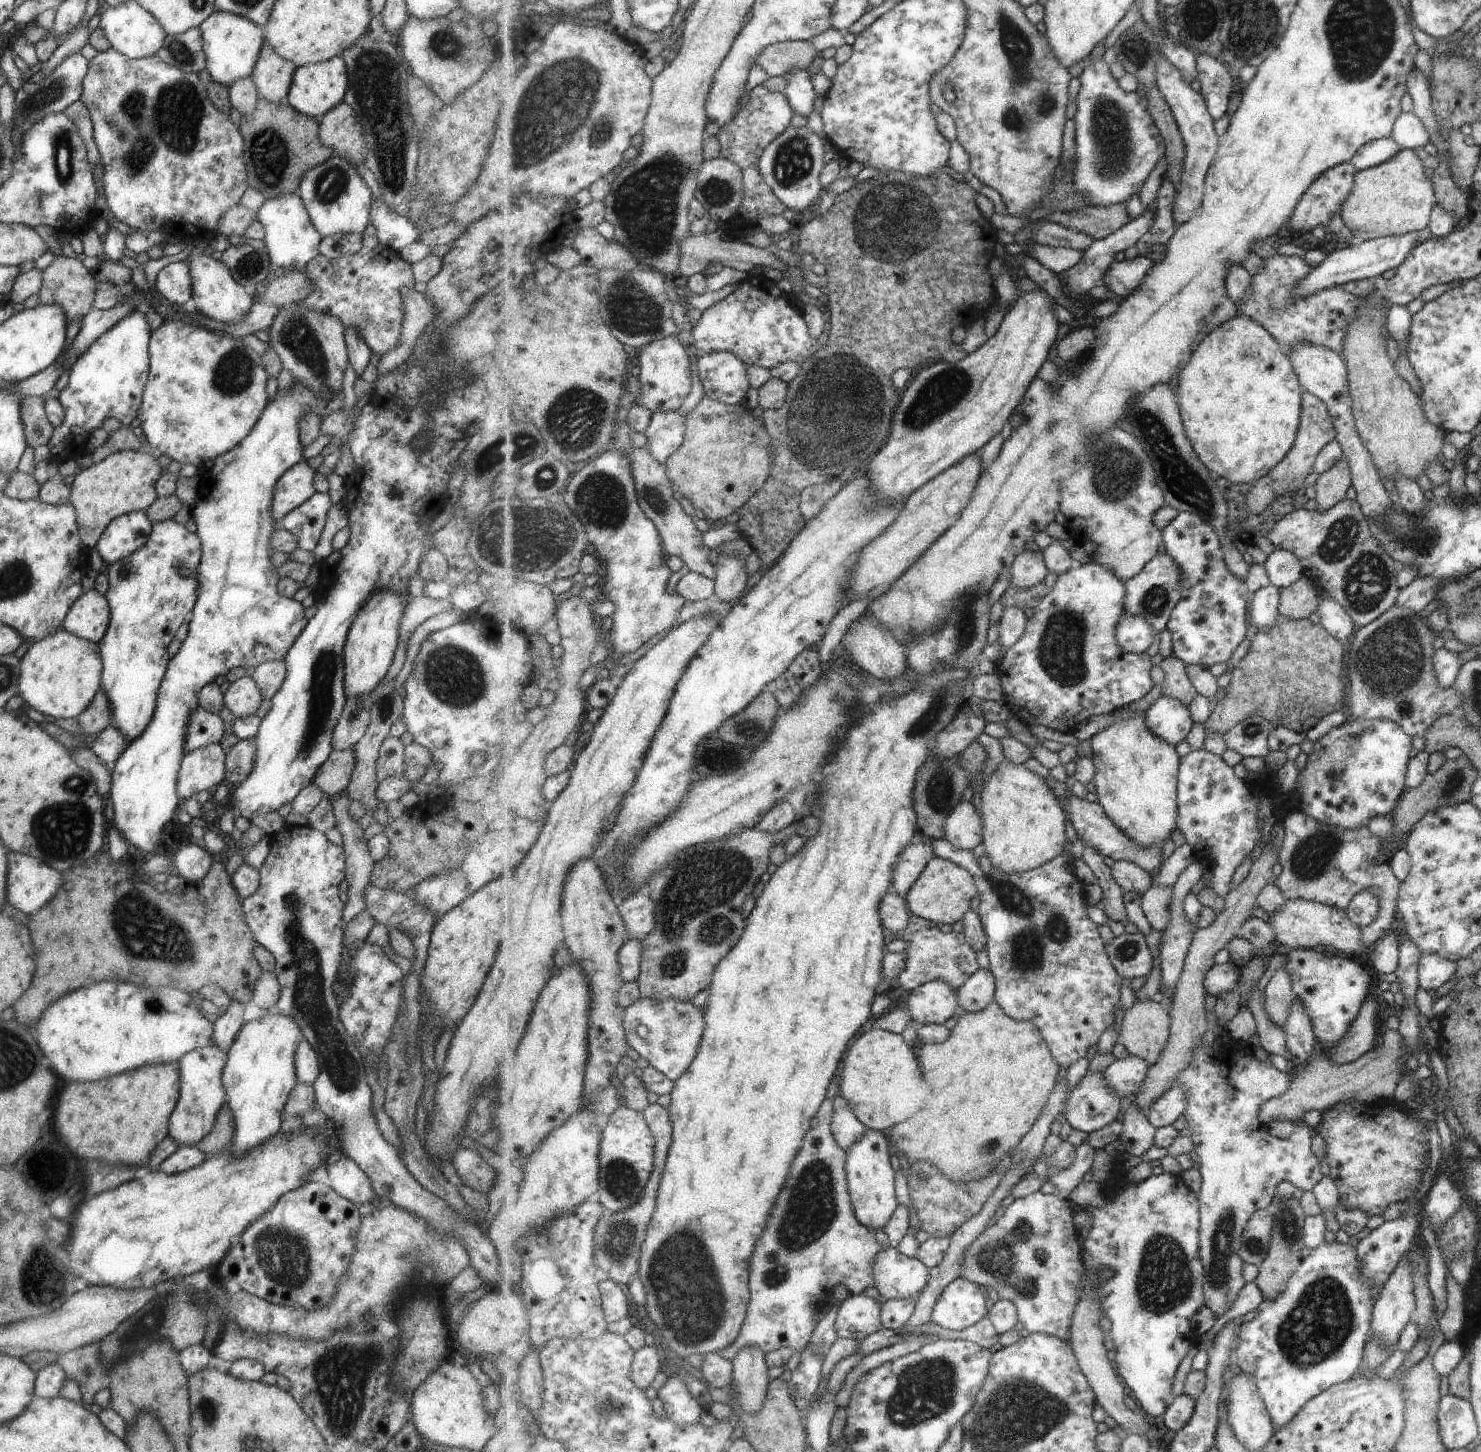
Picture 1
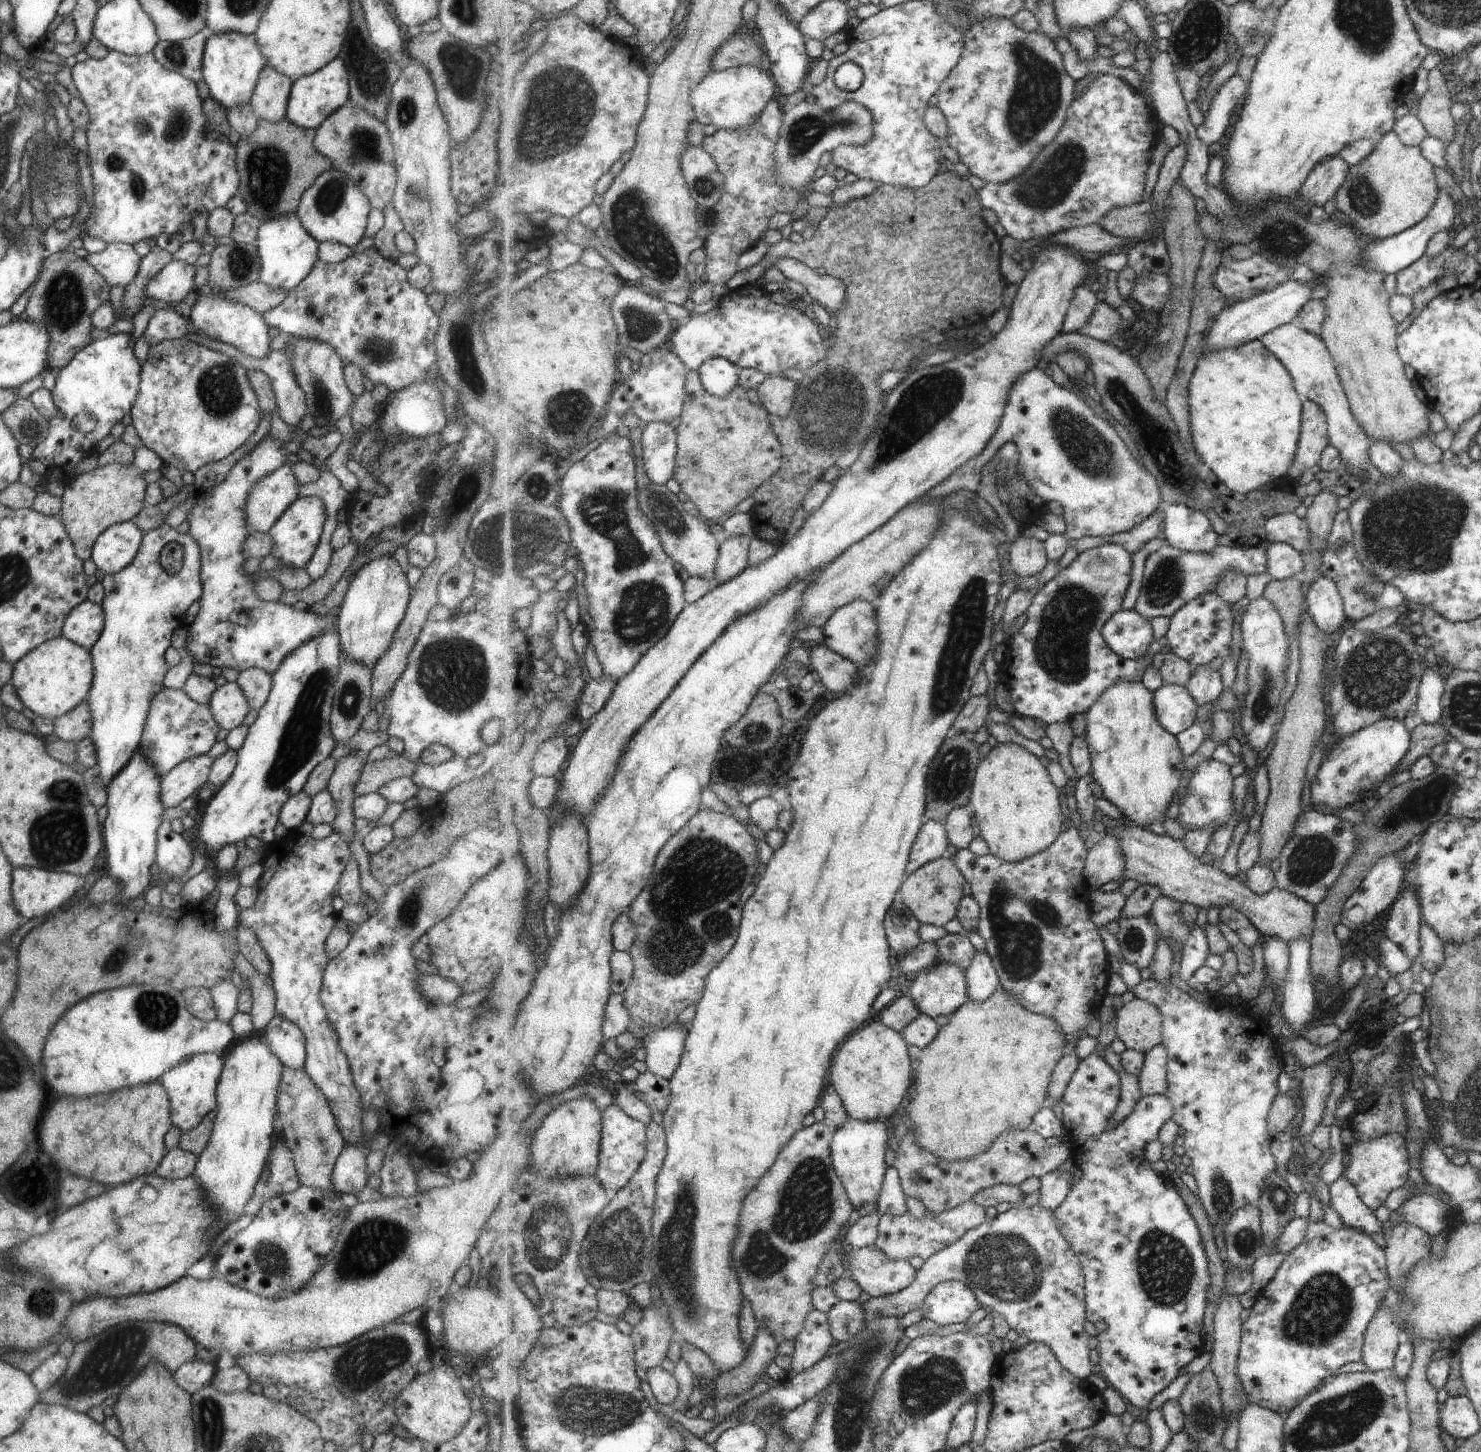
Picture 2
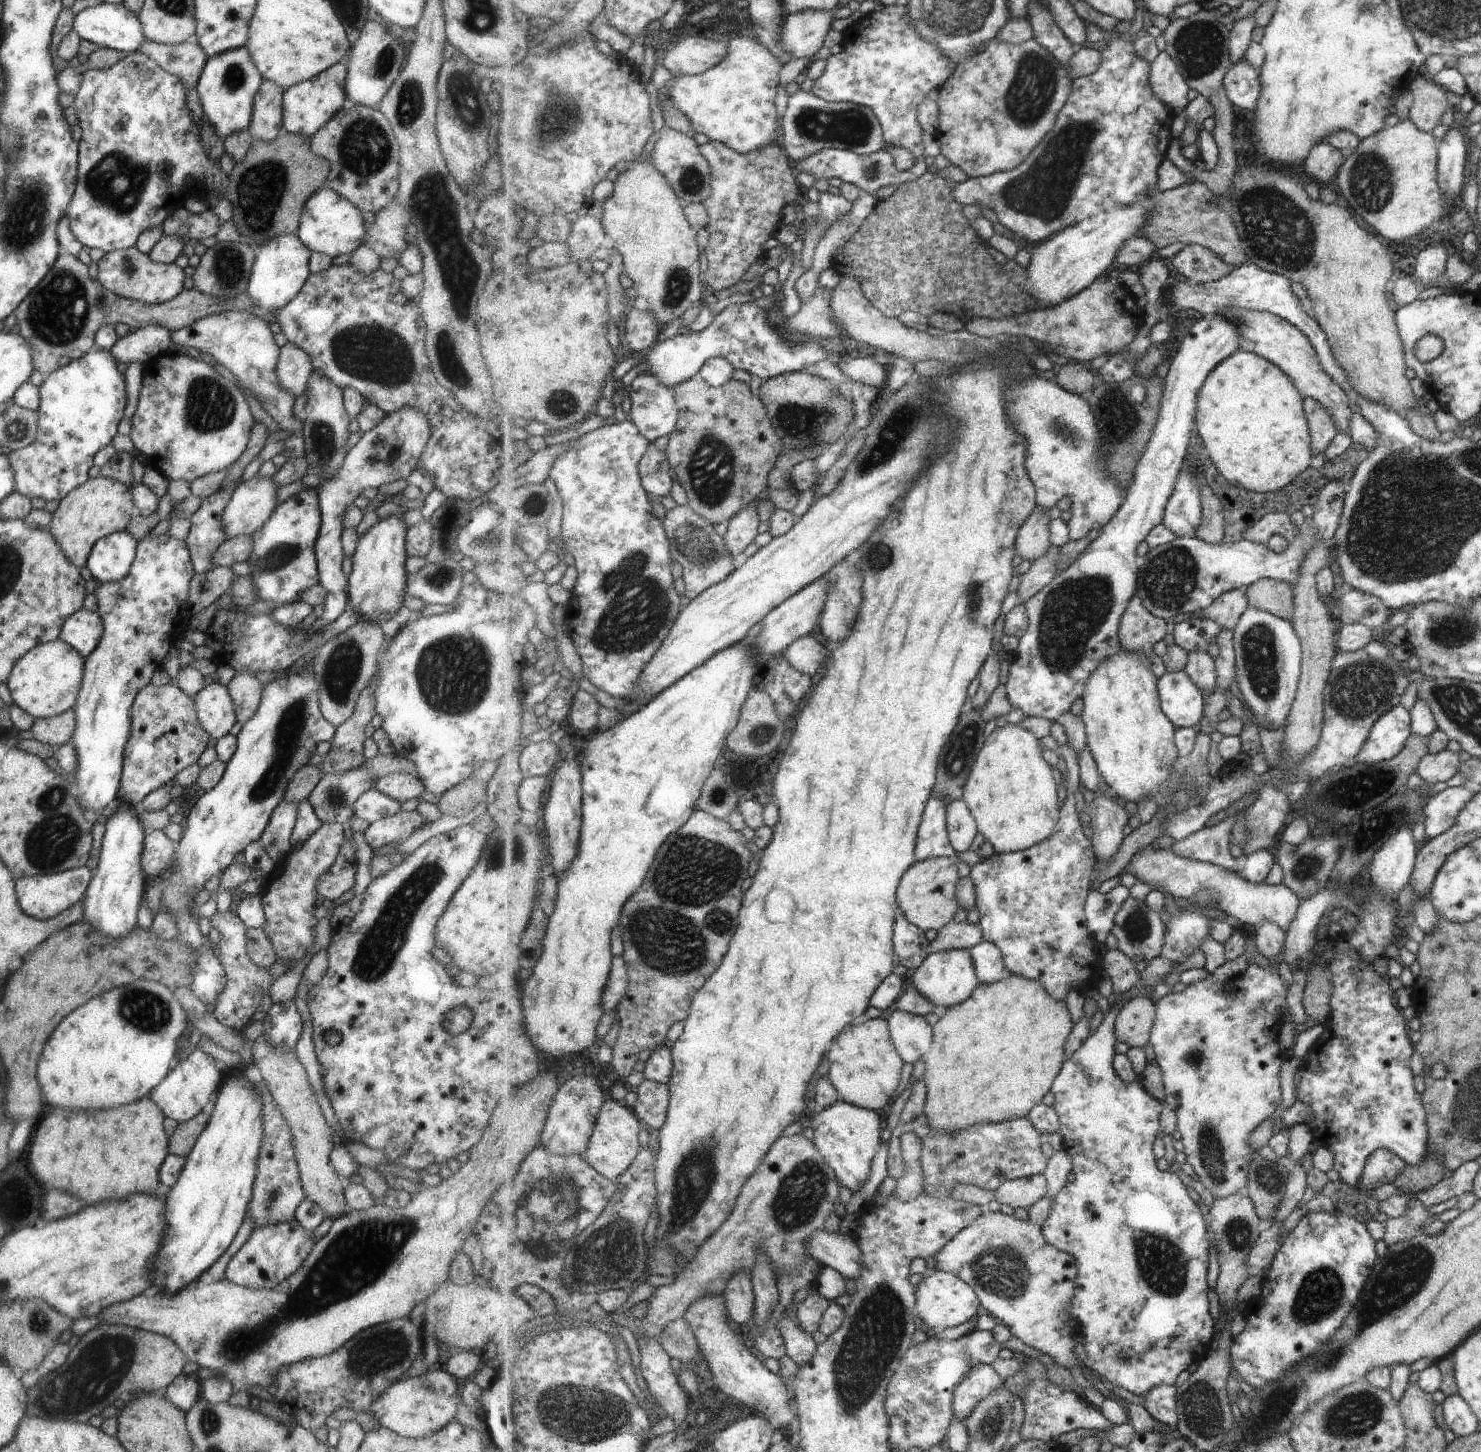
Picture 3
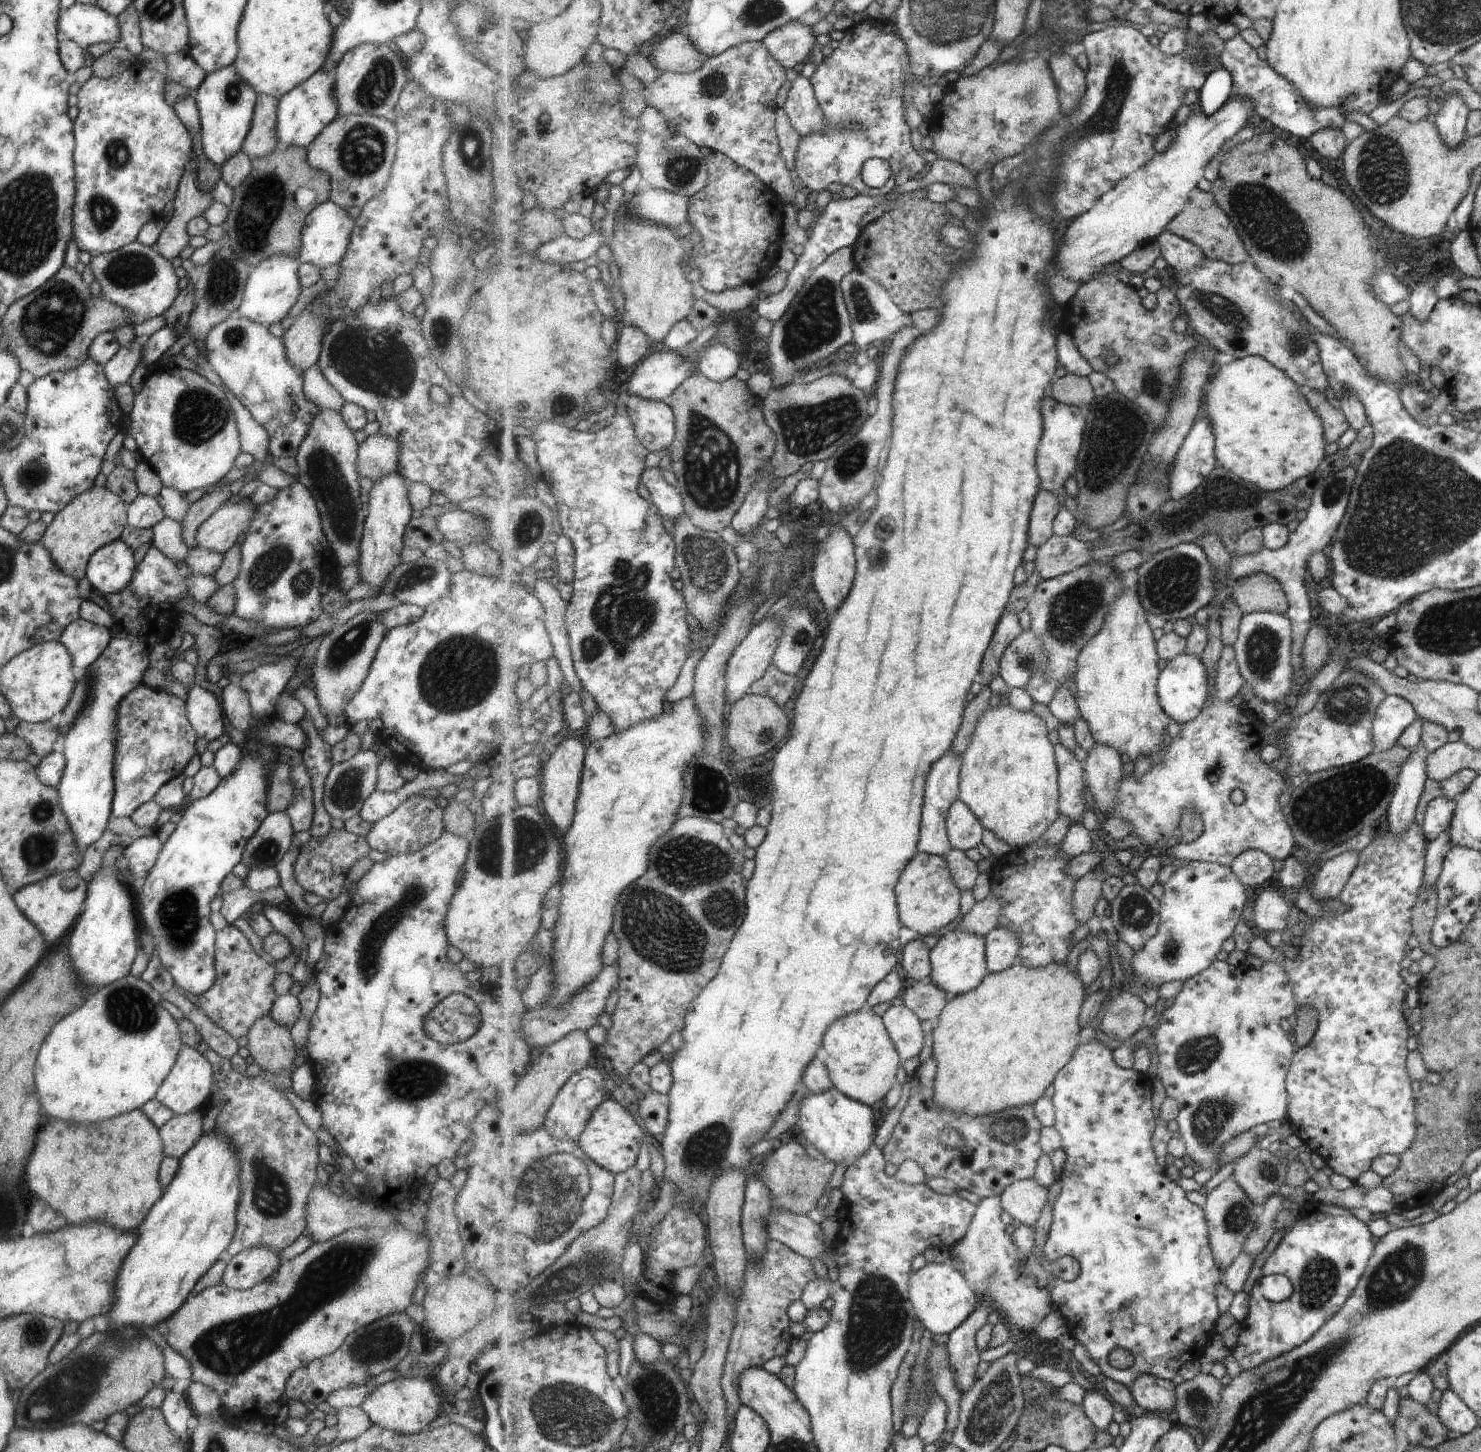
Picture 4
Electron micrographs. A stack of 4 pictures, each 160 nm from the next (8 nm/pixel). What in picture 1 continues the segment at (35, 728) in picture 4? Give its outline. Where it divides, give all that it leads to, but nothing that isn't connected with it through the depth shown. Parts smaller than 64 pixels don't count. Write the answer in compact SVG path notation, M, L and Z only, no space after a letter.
M101 688L93 695L92 701L76 716L80 733L85 736L98 733L110 724L110 706Z

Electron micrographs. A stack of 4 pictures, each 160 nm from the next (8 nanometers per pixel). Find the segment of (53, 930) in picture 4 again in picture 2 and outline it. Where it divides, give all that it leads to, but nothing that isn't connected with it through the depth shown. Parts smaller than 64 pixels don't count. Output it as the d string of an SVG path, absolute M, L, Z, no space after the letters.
M19 868L12 869L11 891L13 904L17 908L17 912L31 920L31 918L41 918L47 912L51 912L53 908L57 908L61 902L67 900L73 901L75 892L83 892L89 883L89 875L72 875L69 873L58 873L53 871L41 870L38 868Z

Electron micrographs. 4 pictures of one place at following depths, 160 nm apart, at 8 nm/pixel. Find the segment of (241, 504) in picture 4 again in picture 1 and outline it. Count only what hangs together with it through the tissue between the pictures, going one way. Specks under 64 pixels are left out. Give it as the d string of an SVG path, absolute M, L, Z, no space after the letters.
M302 458L277 479L270 504L270 515L275 521L315 493L312 485L315 472Z

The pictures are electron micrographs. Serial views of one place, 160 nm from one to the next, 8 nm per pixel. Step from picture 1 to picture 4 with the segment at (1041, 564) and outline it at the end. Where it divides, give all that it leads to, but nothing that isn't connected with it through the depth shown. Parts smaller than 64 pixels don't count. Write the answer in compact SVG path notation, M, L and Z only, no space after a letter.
M1040 488L1029 524L1029 545L1043 546L1054 536L1054 523L1059 515L1059 500L1055 492Z

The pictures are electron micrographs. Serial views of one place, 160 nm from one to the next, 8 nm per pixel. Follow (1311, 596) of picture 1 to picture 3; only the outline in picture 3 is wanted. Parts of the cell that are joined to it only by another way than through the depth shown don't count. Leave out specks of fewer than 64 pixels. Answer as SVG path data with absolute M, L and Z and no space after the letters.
M1263 579L1244 588L1250 606L1272 612L1291 621L1295 606L1295 591L1290 582L1277 579Z

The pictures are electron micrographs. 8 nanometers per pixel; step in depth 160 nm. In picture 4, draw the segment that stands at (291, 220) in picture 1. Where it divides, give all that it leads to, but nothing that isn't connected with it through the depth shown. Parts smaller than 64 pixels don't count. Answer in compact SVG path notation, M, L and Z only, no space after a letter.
M275 253L252 266L243 290L241 303L237 308L239 318L249 319L262 325L265 324L265 326L279 322L293 306L301 292L296 273L300 264L297 257Z

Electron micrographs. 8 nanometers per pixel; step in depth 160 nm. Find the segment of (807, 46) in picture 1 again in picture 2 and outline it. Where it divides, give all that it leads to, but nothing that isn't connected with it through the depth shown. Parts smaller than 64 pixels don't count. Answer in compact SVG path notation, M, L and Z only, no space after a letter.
M748 34L733 35L716 52L714 56L714 70L724 71L735 67L753 65L769 72L768 58L763 47L755 42L755 38Z

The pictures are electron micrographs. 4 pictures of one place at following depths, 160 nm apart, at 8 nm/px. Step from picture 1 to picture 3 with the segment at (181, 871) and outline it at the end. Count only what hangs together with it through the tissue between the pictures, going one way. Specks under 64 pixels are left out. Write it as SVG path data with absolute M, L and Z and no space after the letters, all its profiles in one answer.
M160 829L146 830L144 834L143 848L140 854L141 870L146 876L159 876L165 873L170 861L176 842L173 842Z

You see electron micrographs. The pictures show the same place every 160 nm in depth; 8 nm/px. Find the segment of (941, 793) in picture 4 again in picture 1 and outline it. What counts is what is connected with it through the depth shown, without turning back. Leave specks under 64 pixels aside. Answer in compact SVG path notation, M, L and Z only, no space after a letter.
M924 841L917 845L909 845L896 862L895 874L893 874L892 886L906 901L913 885L924 873L925 867L936 856L930 841Z

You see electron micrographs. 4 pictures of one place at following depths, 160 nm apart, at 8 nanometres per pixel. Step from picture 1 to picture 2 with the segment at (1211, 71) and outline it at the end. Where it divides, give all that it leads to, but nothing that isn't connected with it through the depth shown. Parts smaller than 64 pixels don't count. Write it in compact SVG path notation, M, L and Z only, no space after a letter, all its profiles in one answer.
M1233 75L1227 82L1218 88L1213 96L1209 108L1205 113L1203 124L1197 127L1198 135L1205 144L1213 142L1221 143L1229 128L1231 112L1237 108L1239 100L1247 96L1249 82L1245 82L1241 76Z

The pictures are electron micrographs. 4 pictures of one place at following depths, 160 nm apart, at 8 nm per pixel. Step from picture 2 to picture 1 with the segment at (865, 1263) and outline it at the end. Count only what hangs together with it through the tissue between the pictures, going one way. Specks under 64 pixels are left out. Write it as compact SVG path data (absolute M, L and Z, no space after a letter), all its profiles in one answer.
M888 1246L874 1264L875 1288L885 1298L918 1303L929 1282L930 1269L917 1257L907 1257Z

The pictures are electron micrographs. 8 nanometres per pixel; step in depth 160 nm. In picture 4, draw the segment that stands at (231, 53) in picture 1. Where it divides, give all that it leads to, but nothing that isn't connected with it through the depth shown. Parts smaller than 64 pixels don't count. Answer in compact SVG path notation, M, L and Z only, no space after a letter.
M232 65L206 74L203 82L193 92L200 121L201 156L207 158L211 166L221 168L223 162L227 162L227 158L240 150L249 130L257 95L247 82L237 78L237 72L233 72Z

